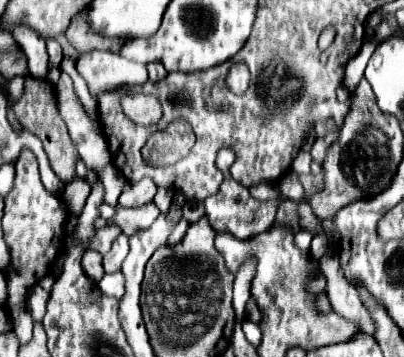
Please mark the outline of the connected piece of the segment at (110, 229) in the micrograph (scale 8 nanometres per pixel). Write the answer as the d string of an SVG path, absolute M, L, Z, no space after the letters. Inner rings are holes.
M106 226L106 228L100 228L98 234L92 238L92 242L90 242L88 248L98 250L101 255L105 255L110 251L114 240L116 240L116 236L118 236L120 232L122 232L122 230L120 230L118 226Z

